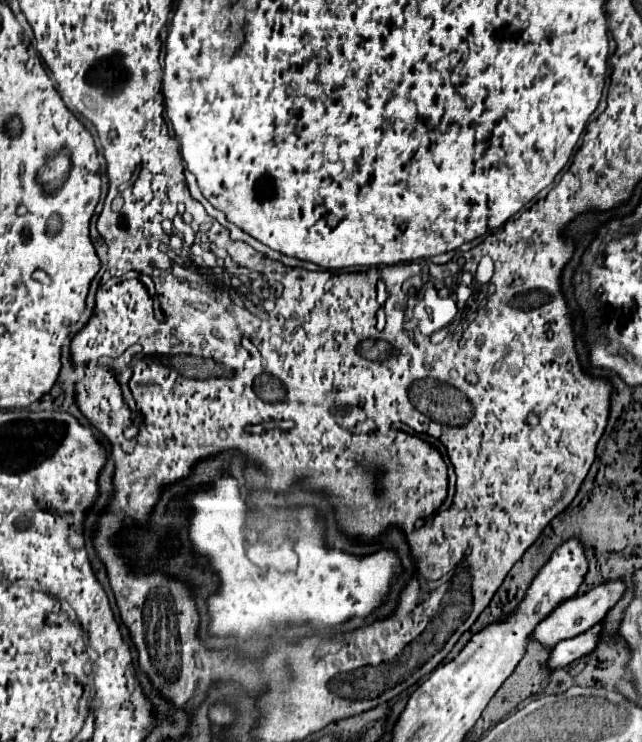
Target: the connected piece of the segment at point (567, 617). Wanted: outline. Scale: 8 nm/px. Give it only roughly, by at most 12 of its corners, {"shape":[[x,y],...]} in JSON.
{"shape":[[612,581],[558,605],[532,641],[552,649],[600,623],[624,585]]}

